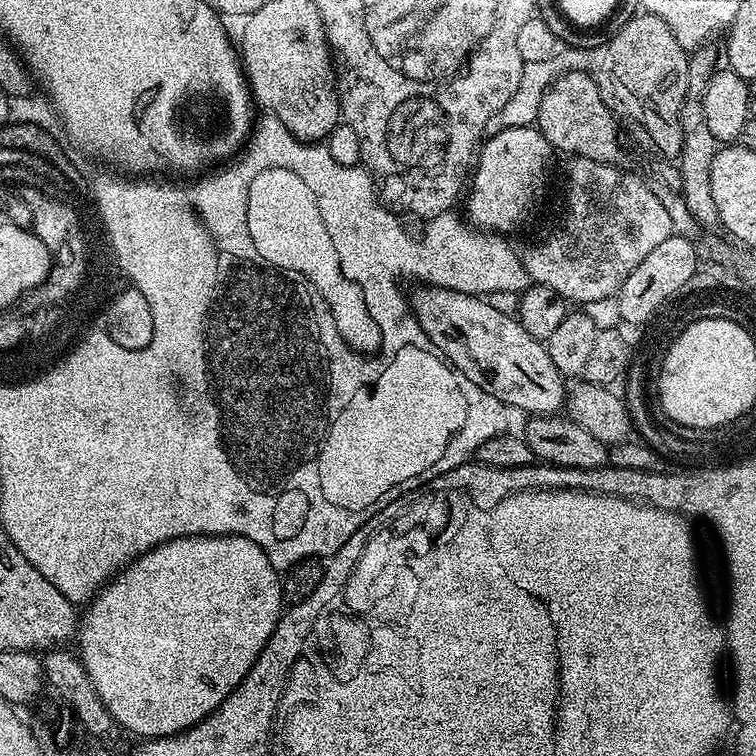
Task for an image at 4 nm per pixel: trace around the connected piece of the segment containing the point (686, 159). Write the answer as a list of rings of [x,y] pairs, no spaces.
[[[709,42],[703,48],[697,48],[691,53],[686,66],[686,98],[682,102],[682,150],[678,157],[678,167],[681,172],[679,191],[684,198],[688,213],[701,229],[717,227],[714,196],[710,194],[710,166],[718,151],[718,141],[710,134],[710,126],[706,126],[706,114],[702,110],[702,102],[706,98],[706,86],[710,86],[710,78],[718,71],[716,64],[715,43]]]

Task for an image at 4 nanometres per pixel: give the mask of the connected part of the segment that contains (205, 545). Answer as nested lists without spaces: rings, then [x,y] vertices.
[[[183,536],[177,540],[167,540],[148,552],[142,552],[131,564],[125,564],[119,573],[118,580],[105,587],[103,594],[83,609],[86,618],[84,624],[84,654],[79,661],[84,666],[88,680],[94,686],[98,698],[110,710],[113,725],[133,732],[139,738],[155,738],[158,736],[176,736],[180,732],[193,728],[215,712],[218,705],[239,686],[242,678],[254,666],[258,654],[262,654],[262,646],[274,634],[274,626],[280,620],[280,613],[285,607],[284,588],[280,585],[281,573],[266,558],[266,554],[250,538],[241,536]]]

